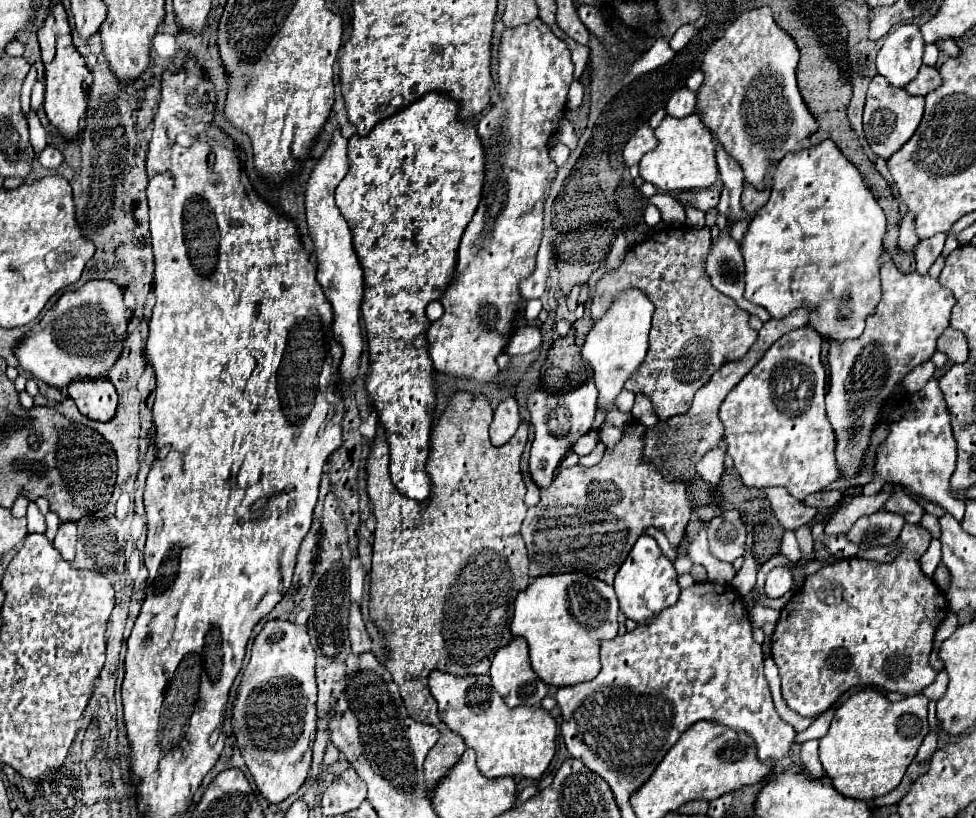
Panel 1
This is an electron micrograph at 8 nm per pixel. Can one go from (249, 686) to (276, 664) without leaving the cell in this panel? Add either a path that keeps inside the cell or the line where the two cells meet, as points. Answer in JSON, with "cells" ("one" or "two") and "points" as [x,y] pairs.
{"cells":"one","points":[[263,676]]}

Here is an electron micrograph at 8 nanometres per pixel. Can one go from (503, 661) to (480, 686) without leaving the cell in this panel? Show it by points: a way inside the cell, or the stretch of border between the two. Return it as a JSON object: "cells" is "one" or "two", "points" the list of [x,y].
{"cells":"two","points":[[489,674],[494,689],[504,698],[504,701],[506,702],[506,705],[508,705],[508,707],[516,708],[521,707],[522,705],[540,706]]}

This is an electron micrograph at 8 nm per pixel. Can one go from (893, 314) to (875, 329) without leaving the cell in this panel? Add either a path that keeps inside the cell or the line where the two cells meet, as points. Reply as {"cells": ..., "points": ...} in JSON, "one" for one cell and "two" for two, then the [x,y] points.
{"cells":"one","points":[[885,323]]}

